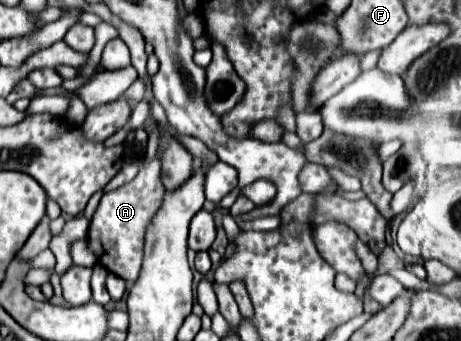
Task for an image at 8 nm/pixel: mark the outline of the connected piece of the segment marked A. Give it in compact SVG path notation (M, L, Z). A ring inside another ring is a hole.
M158 154L150 164L142 164L138 176L120 186L114 192L108 192L102 196L94 218L90 222L88 232L88 246L96 254L98 262L102 262L112 274L120 276L122 280L134 282L142 268L142 256L144 256L144 232L150 222L150 218L156 214L156 210L162 204L164 198L164 186L162 186L162 168Z

